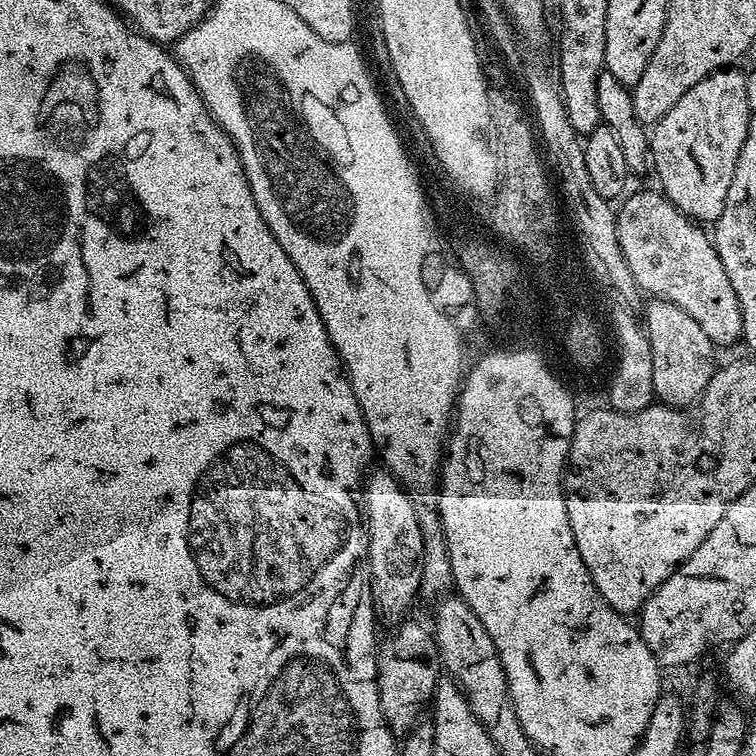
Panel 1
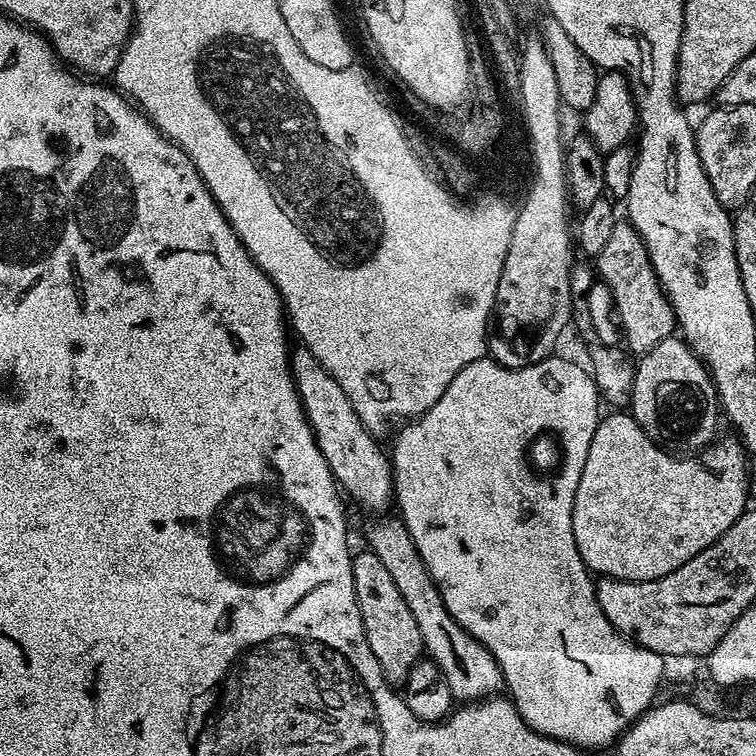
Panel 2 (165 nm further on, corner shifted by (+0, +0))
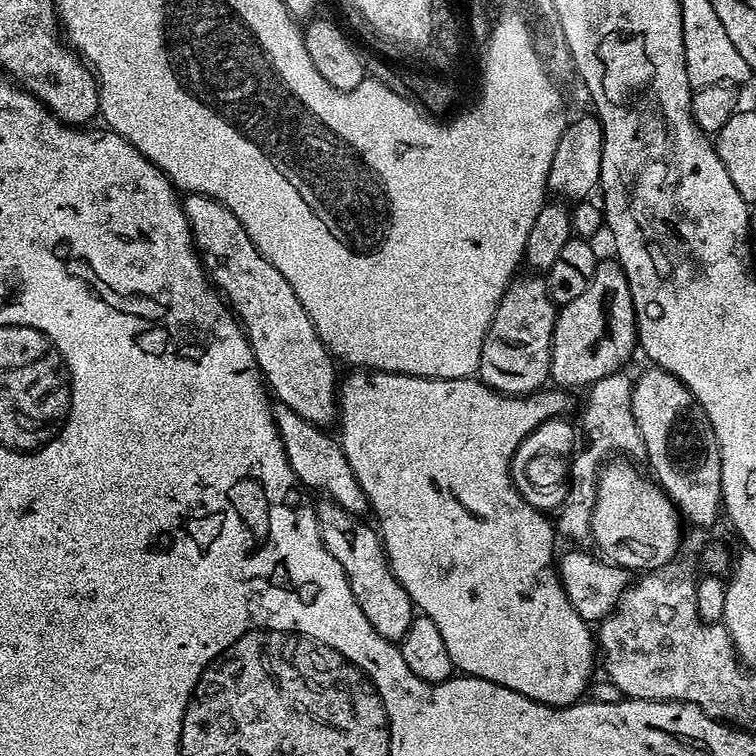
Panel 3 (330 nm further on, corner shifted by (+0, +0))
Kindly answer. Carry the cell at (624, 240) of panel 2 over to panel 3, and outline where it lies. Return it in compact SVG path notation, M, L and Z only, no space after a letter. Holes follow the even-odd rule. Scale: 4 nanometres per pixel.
M601 259L594 270L594 282L590 282L590 287L581 296L574 298L574 302L559 305L552 335L551 383L560 390L587 389L602 378L621 371L625 367L623 364L631 358L632 351L635 353L637 348L636 311L626 274L615 259Z

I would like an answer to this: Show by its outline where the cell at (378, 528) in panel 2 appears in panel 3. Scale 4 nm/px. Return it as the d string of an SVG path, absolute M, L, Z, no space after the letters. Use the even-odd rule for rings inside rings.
M277 403L272 410L276 420L276 429L280 435L282 446L286 450L286 458L290 462L290 470L300 479L305 489L333 500L342 510L353 514L364 514L369 511L366 490L354 478L354 470L350 470L350 462L346 462L346 454L340 449L339 439L335 435L327 436L325 429L317 424L306 422L300 414L294 414L290 406Z

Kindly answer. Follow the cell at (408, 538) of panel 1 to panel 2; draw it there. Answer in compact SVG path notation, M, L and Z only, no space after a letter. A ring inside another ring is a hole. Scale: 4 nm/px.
M300 346L297 349L290 356L292 377L318 450L322 450L322 458L326 458L332 477L347 495L349 492L362 507L369 508L369 513L383 513L387 509L384 507L394 500L391 459L385 449L384 452L380 449L381 441L368 432L362 418L354 414L354 406L350 398L346 398L346 390L334 382L331 374L320 365L318 358L314 358L314 354L310 354L308 348Z

